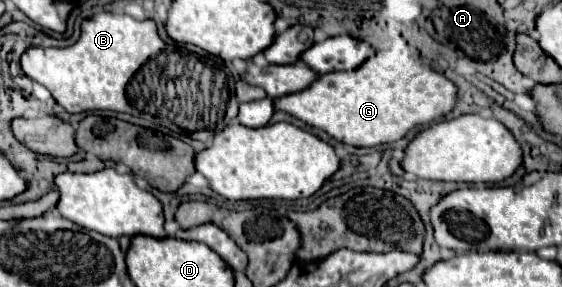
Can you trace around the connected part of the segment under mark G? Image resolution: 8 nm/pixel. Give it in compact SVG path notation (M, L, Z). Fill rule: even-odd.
M378 51L358 69L324 73L304 91L274 99L274 109L284 111L314 129L326 131L346 145L376 147L380 143L398 141L416 125L428 128L436 117L454 107L456 85L452 81L446 79L446 87L430 87L434 83L442 85L442 77L444 75L404 53ZM422 123L427 123L427 127Z

